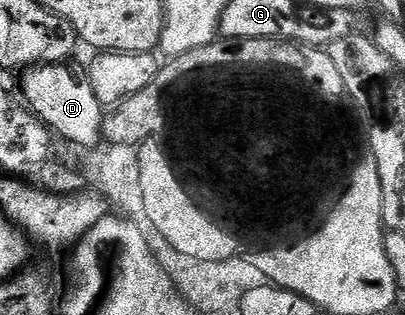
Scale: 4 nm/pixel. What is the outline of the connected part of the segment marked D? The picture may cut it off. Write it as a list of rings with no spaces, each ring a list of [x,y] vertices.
[[[69,63],[60,64],[39,64],[37,68],[31,68],[25,73],[22,80],[22,92],[26,95],[25,103],[31,112],[50,129],[51,133],[63,136],[66,140],[74,140],[82,147],[82,150],[97,149],[104,136],[102,118],[104,115],[104,105],[98,101],[96,94],[92,90],[89,79],[78,72],[70,69]]]

